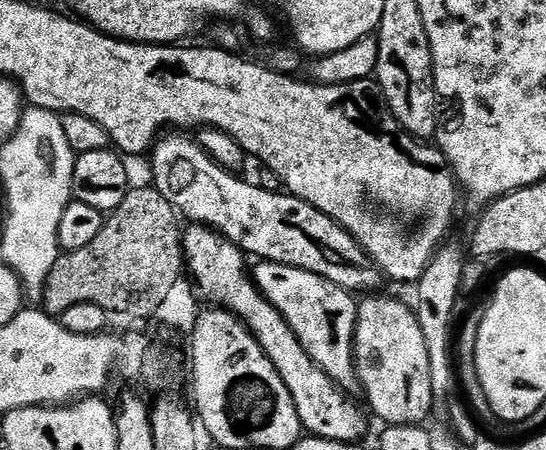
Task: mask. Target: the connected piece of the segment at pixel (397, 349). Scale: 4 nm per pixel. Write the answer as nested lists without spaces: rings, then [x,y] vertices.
[[[368,294],[359,301],[356,310],[356,329],[352,335],[352,361],[356,363],[356,379],[359,387],[364,387],[364,396],[368,399],[368,404],[372,407],[372,412],[378,419],[384,420],[385,425],[390,424],[419,424],[425,423],[424,419],[432,412],[432,371],[430,370],[430,354],[426,350],[426,338],[422,334],[422,326],[418,326],[418,318],[411,307],[408,308],[400,300],[395,300],[392,296],[376,296],[380,294]]]

